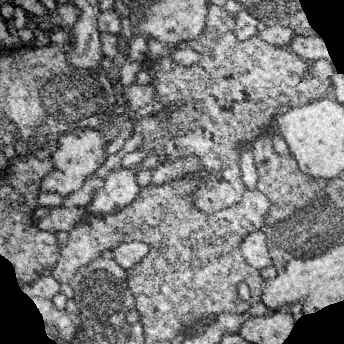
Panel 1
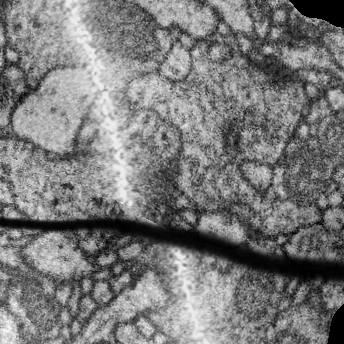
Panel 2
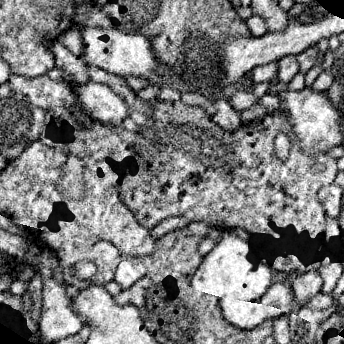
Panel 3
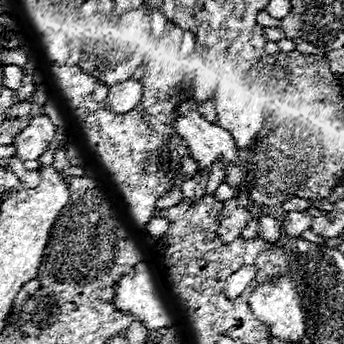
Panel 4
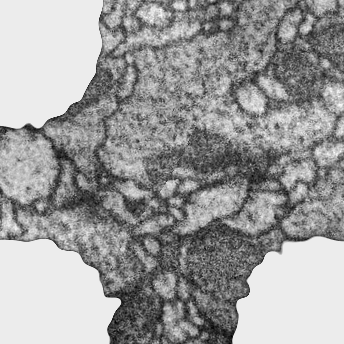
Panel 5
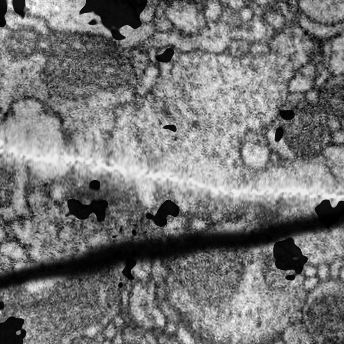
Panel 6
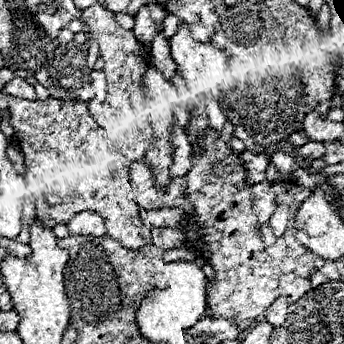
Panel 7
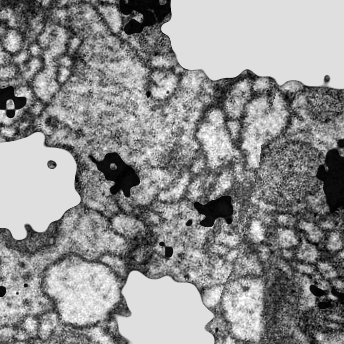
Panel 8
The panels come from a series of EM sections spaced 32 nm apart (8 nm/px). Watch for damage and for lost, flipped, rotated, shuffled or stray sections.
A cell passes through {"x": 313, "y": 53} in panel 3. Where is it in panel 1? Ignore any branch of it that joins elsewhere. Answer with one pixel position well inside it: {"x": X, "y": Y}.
{"x": 106, "y": 1}

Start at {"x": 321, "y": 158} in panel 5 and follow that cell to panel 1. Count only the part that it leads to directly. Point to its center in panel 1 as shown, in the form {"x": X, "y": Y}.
{"x": 59, "y": 218}

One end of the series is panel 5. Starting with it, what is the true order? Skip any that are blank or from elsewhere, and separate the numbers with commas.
5, 6, 4, 8, 7, 1, 2, 3

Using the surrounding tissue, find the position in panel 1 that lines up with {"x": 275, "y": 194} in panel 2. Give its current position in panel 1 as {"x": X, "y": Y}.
{"x": 102, "y": 257}

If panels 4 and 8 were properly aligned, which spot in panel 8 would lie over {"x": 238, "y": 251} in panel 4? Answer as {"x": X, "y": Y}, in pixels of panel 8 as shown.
{"x": 216, "y": 269}

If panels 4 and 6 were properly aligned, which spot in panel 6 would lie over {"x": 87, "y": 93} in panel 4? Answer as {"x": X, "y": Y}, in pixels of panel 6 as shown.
{"x": 261, "y": 117}

